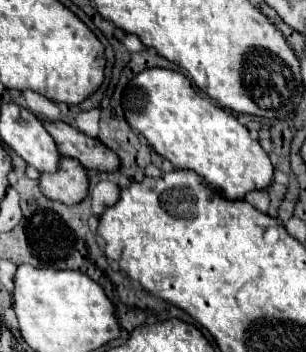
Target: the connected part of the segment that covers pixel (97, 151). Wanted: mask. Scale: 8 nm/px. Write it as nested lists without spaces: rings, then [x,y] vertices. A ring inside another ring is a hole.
[[[57,122],[57,132],[49,132],[57,144],[57,150],[61,156],[71,156],[79,160],[87,170],[101,170],[101,172],[113,172],[119,168],[119,158],[113,150],[109,150],[105,144],[101,144],[97,138],[91,138],[77,128]]]

